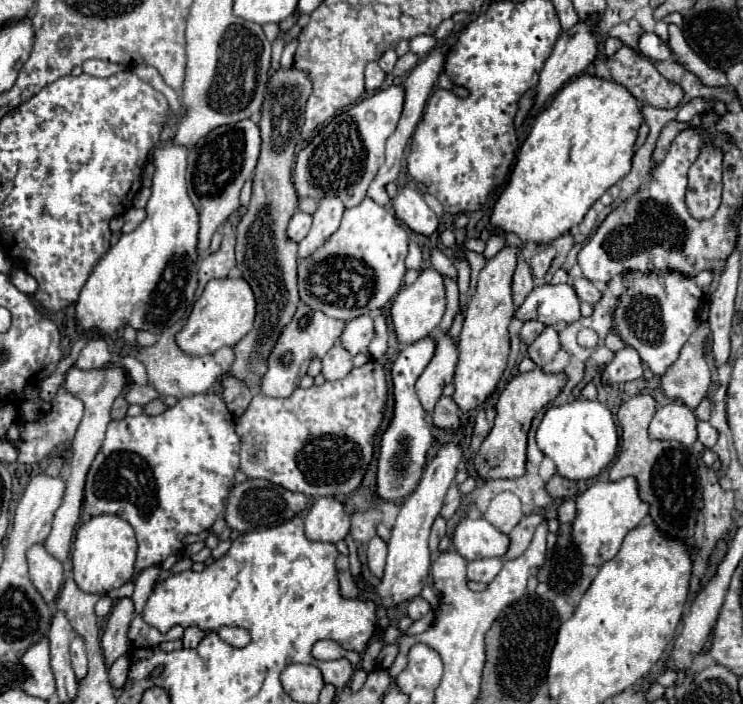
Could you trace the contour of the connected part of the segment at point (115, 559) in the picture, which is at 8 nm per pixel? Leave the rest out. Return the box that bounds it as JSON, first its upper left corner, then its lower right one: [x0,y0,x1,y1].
[71,515,137,593]

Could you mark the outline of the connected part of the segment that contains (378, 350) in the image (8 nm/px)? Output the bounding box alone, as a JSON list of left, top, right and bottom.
[369,315,387,359]

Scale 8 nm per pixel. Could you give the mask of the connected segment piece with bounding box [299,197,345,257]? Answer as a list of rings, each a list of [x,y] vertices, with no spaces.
[[[337,197],[317,199],[317,209],[313,213],[313,225],[307,237],[299,243],[299,257],[309,257],[317,247],[325,243],[325,239],[337,231],[345,205]]]

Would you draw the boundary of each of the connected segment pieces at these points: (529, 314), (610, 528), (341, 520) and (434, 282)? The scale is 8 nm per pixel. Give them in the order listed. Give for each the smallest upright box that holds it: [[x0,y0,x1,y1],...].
[[515,285,581,325],[571,477,649,565],[305,495,351,543],[391,269,445,345]]

